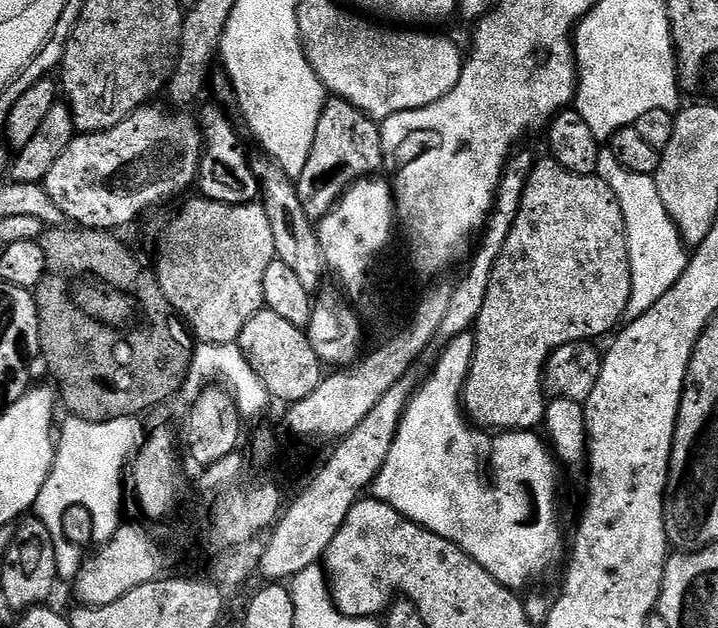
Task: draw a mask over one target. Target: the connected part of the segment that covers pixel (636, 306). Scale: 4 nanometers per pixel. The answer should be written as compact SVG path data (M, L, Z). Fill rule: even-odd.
M610 150L601 151L595 175L614 190L614 198L618 198L618 206L622 206L632 291L623 319L637 320L650 310L650 306L654 306L654 302L658 302L658 298L662 298L662 294L666 294L666 290L676 285L678 278L682 278L690 252L666 206L662 206L662 194L658 194L653 177L626 170Z

